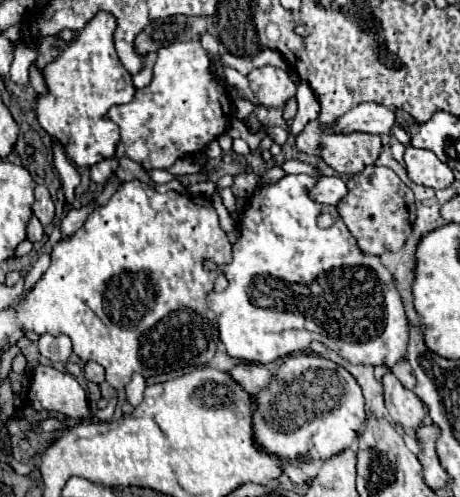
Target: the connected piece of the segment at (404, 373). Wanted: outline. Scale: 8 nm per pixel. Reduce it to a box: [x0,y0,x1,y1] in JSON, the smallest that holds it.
[393,359,417,389]

